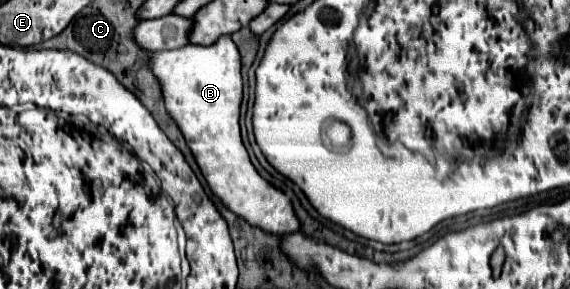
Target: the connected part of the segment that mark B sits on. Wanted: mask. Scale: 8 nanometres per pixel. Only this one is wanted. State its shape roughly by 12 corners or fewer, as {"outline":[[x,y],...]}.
{"outline":[[225,35],[151,55],[165,107],[211,191],[279,235],[291,199],[239,127],[241,55]]}

